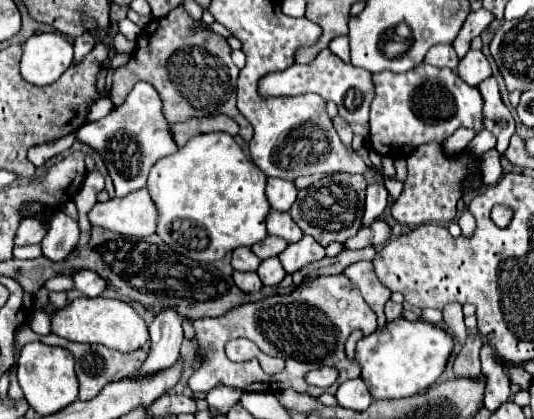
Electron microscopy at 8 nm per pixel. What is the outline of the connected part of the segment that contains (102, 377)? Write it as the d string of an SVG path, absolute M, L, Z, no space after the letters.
M22 325L20 331L18 331L18 335L16 335L16 343L18 343L18 347L22 347L22 345L26 345L26 343L30 343L30 341L40 341L40 343L46 343L46 345L64 347L64 349L68 349L68 351L74 355L74 361L76 361L76 377L78 377L78 381L80 381L80 395L78 395L78 399L82 399L82 401L94 399L94 397L102 391L102 387L104 387L106 383L120 381L120 379L124 379L126 375L134 373L134 371L142 365L142 361L146 359L146 351L144 351L144 349L136 349L136 351L130 351L130 353L118 353L118 351L108 349L108 347L104 347L104 345L70 343L68 339L62 339L62 337L58 337L58 335L54 335L54 333L40 337L40 335L34 335L28 325Z

